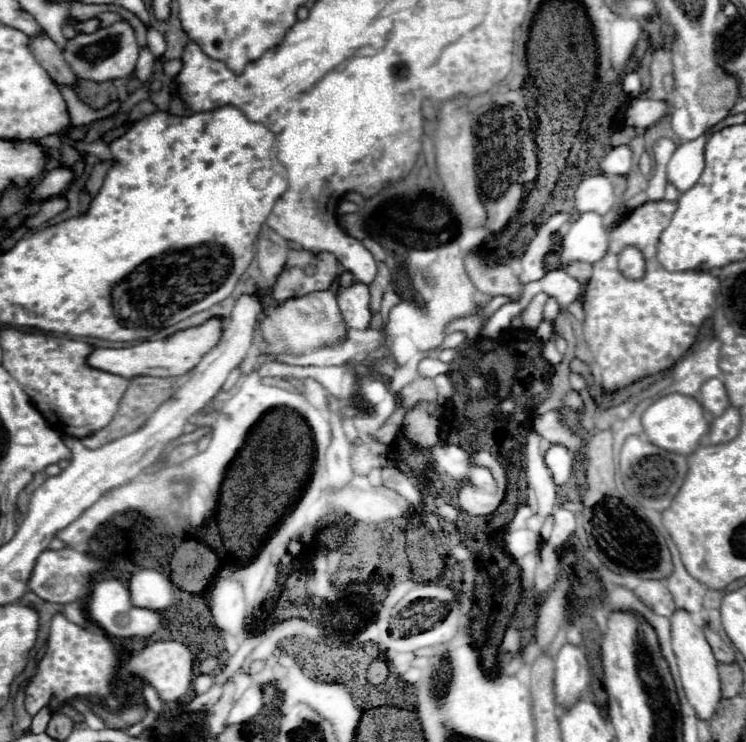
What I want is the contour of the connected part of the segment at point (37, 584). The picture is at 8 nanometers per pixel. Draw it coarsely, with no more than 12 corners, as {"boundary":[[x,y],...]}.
{"boundary":[[76,549],[42,551],[28,589],[68,605],[102,563]]}

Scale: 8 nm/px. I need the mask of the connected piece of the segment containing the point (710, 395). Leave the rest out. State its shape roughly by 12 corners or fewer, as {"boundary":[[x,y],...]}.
{"boundary":[[722,379],[700,389],[702,407],[712,417],[730,407]]}

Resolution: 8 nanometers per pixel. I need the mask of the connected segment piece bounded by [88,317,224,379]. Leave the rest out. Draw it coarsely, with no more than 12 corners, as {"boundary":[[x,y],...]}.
{"boundary":[[222,317],[160,341],[94,349],[88,363],[122,375],[180,377],[222,337]]}

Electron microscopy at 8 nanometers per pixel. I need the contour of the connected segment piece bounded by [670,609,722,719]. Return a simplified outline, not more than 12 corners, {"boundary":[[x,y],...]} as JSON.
{"boundary":[[674,611],[672,649],[686,699],[710,719],[718,661],[698,621]]}

